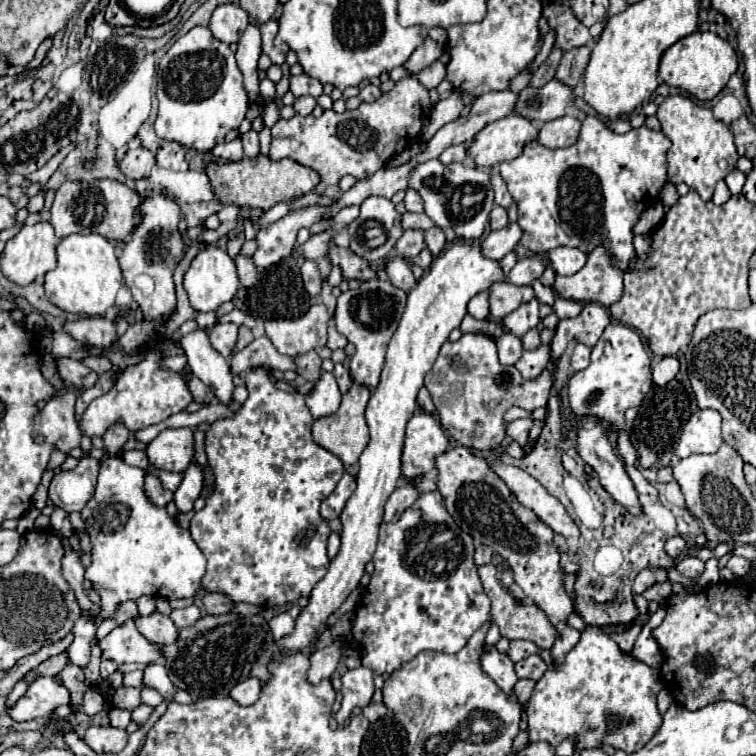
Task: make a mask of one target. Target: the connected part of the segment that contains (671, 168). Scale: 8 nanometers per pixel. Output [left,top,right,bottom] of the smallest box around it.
[657,94,739,202]

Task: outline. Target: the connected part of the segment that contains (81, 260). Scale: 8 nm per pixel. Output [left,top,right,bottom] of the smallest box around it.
[45,234,123,316]

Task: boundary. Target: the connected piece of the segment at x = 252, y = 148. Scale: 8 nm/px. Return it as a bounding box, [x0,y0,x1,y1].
[241,130,259,160]

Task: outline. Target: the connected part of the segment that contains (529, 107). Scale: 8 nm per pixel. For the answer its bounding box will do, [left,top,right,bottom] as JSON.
[513,78,575,124]

